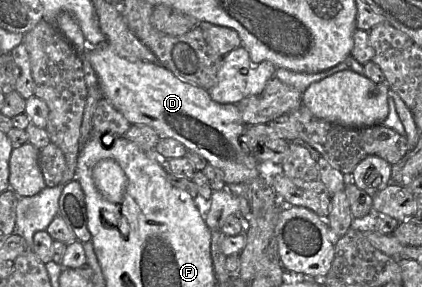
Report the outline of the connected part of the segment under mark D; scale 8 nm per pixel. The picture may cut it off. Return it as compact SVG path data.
M106 45L92 46L87 49L87 57L99 82L103 97L120 111L131 124L145 124L152 127L160 136L176 139L212 166L223 172L225 184L241 183L257 178L259 162L246 153L239 142L239 136L246 127L236 104L220 104L212 100L209 92L188 83L174 75L159 63L149 63L128 59L117 55Z

